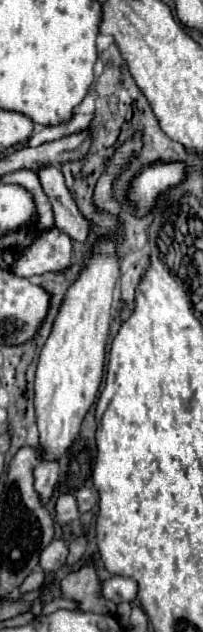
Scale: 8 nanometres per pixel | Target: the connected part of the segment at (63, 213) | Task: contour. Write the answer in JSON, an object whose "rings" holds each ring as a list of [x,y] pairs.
{"rings":[[[56,165],[54,167],[44,167],[42,171],[38,171],[38,177],[40,177],[44,193],[50,201],[50,205],[52,205],[56,227],[66,231],[74,241],[84,243],[90,237],[92,221],[86,219],[80,213],[80,209],[76,207],[70,191],[64,183],[62,171]]]}

